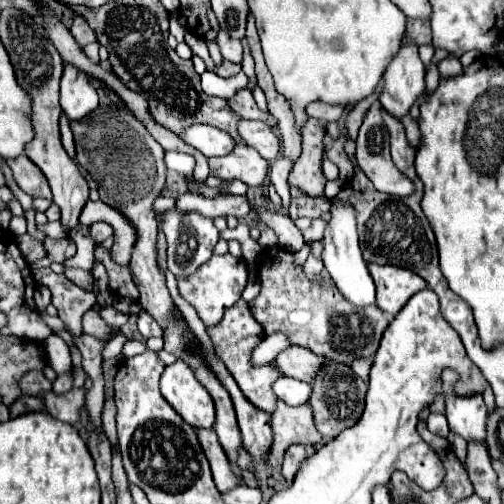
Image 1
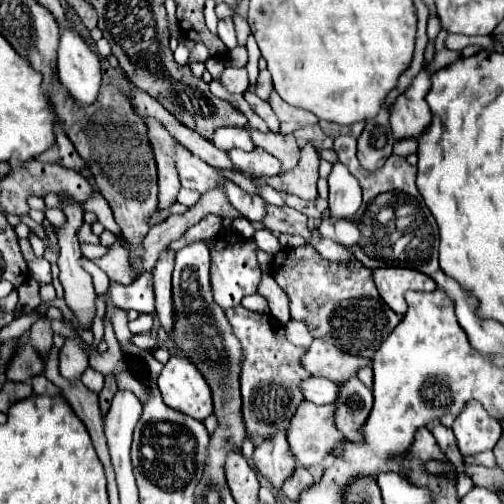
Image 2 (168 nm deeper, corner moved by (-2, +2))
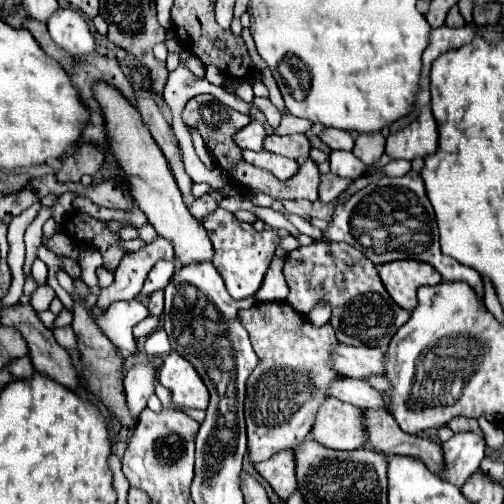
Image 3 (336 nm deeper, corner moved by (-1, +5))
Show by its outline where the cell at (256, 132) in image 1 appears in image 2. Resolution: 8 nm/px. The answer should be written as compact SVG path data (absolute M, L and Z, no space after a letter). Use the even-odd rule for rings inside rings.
M247 127L249 133L251 133L251 139L257 147L265 149L267 153L271 153L273 157L277 157L281 161L281 173L285 171L291 171L297 161L299 161L299 145L295 141L293 135L283 135L283 133L261 133L253 127Z

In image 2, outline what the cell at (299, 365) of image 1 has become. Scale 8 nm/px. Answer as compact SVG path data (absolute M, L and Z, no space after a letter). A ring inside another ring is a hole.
M315 339L311 347L303 353L301 363L315 377L325 377L325 379L333 379L335 383L343 383L343 379L347 381L363 365L367 365L367 359L347 355L337 347L327 345L321 339Z

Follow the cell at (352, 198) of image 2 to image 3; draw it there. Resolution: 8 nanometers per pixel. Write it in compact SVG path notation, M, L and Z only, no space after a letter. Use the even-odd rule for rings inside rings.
M332 150L330 166L334 174L342 178L350 178L350 180L362 176L366 170L366 166L352 152L346 152L346 150Z

